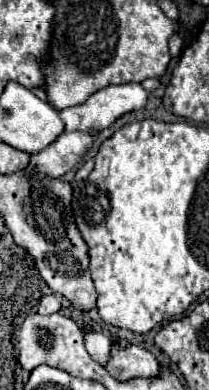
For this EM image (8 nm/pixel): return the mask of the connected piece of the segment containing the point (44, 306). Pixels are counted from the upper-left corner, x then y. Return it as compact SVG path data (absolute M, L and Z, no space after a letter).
M46 295L46 297L40 299L40 305L38 305L40 315L52 315L52 313L56 313L60 309L62 309L62 305L54 295Z

